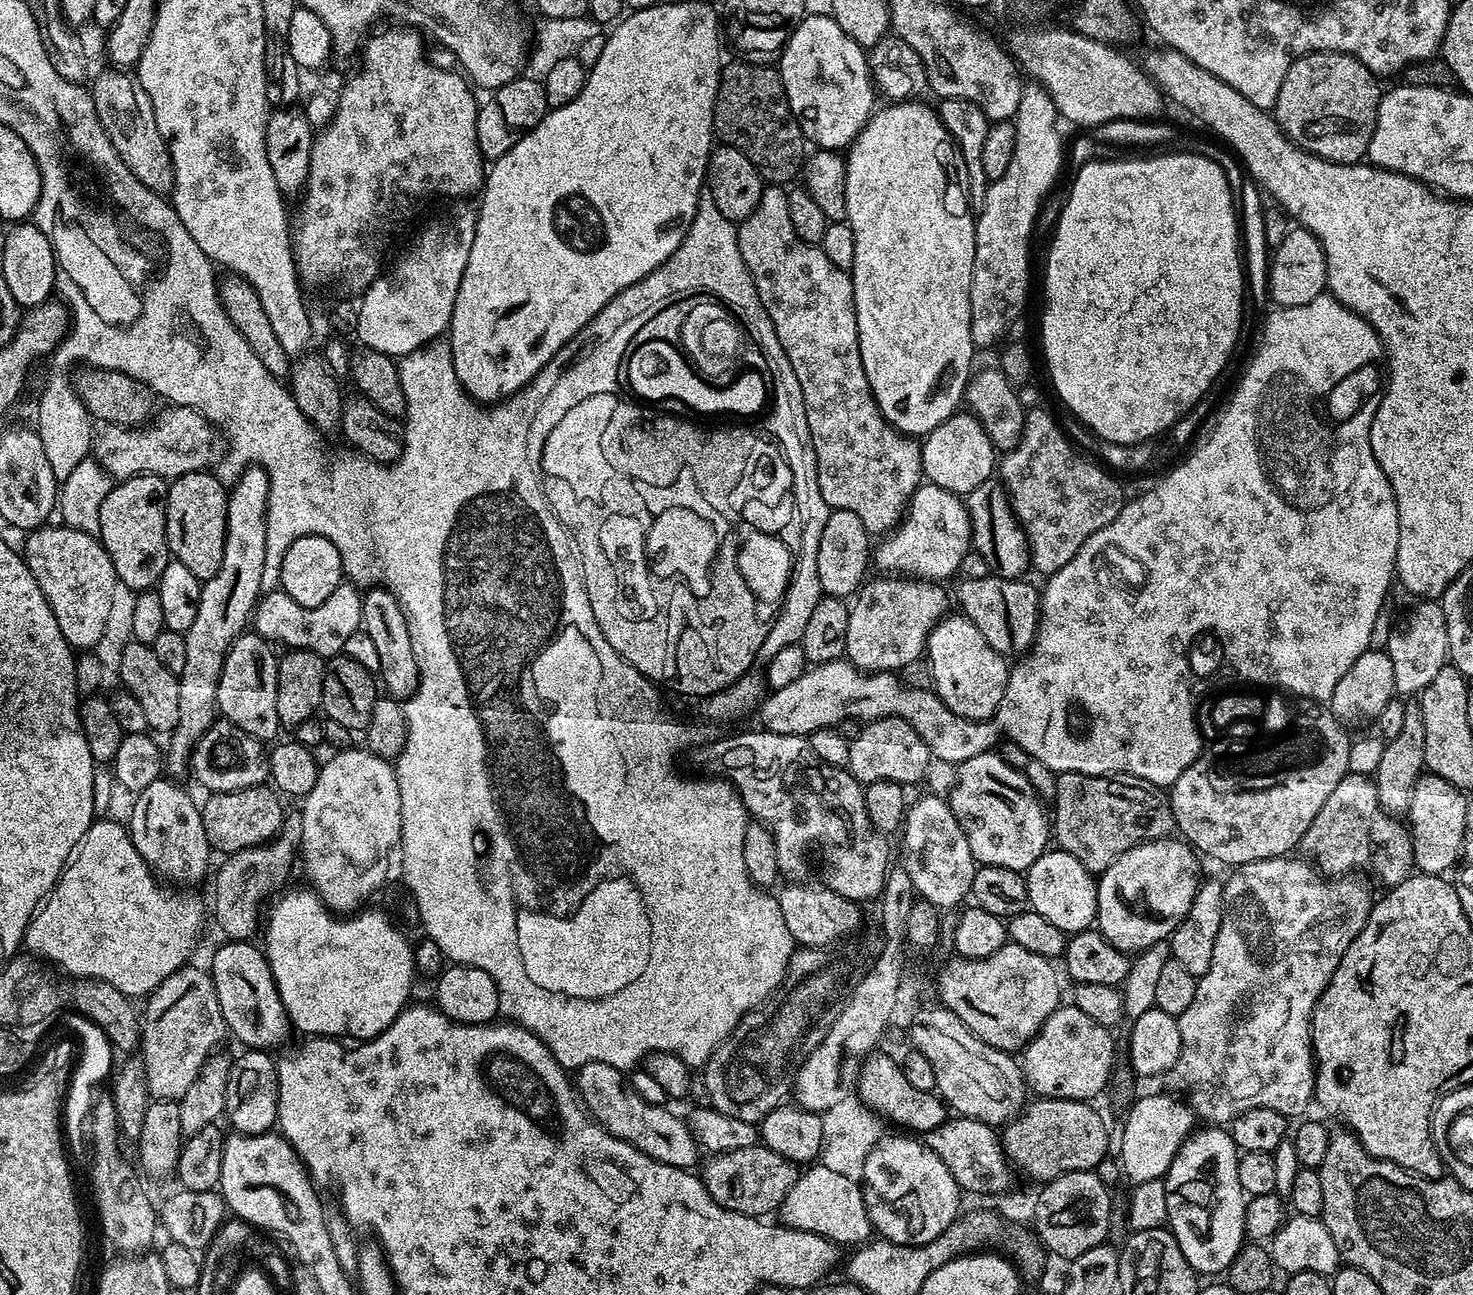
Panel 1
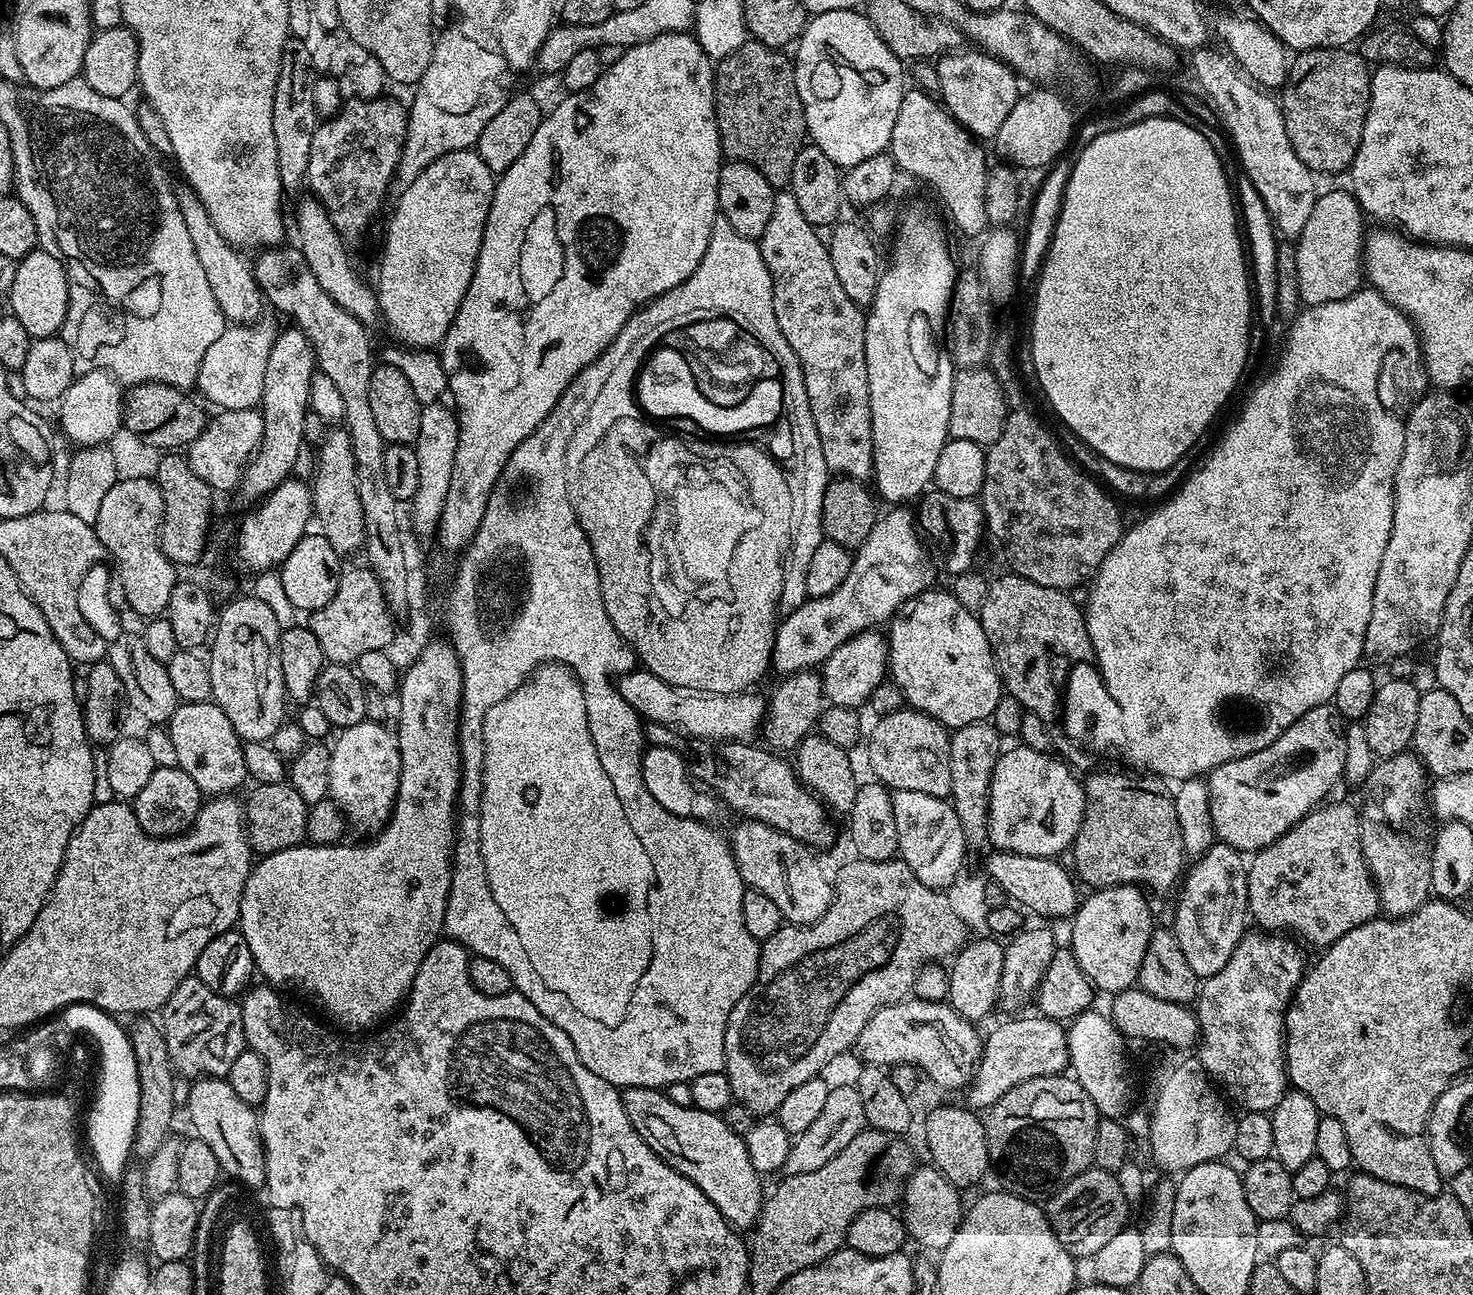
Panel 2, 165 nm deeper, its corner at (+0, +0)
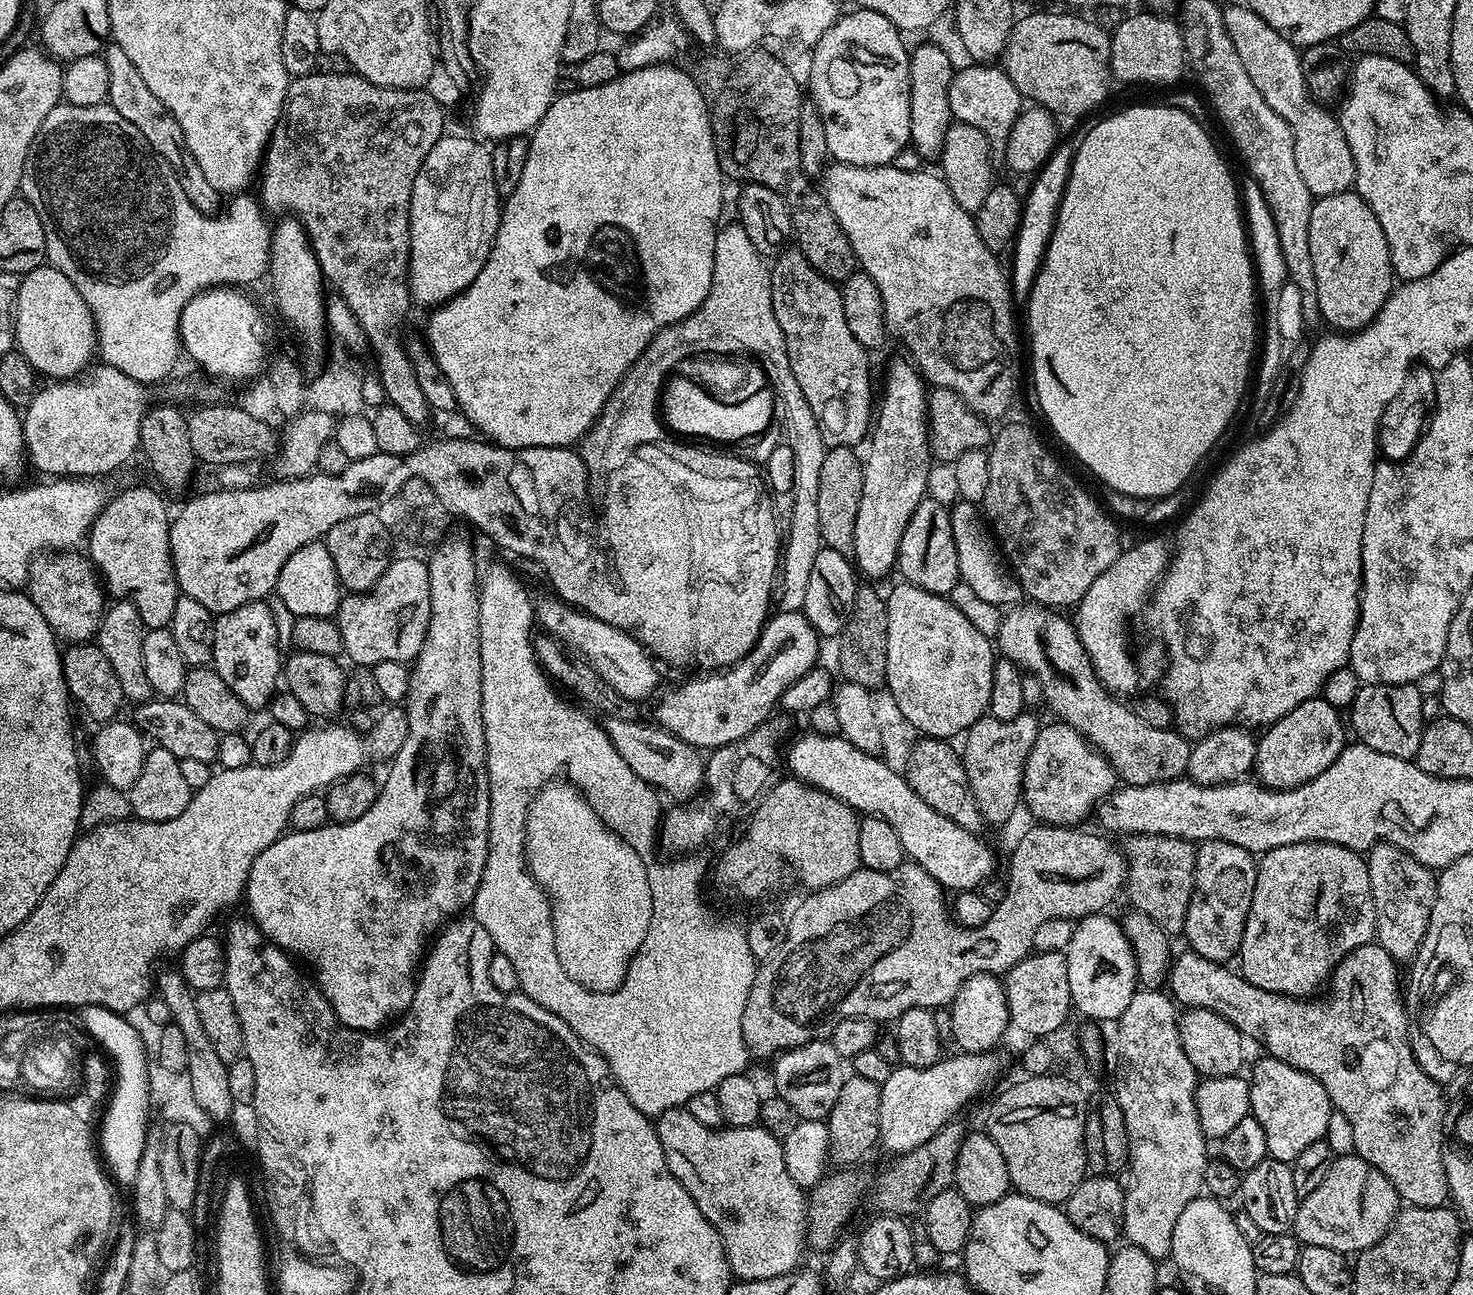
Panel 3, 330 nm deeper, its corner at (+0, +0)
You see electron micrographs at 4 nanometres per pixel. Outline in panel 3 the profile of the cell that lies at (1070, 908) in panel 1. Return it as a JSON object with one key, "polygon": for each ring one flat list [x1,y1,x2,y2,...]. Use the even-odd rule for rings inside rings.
{"polygon":[[809,731,808,736,800,736,792,745,786,748,786,768,793,777,846,802,858,814,864,816,881,816,890,826,894,826,894,831,898,833,898,842,902,842,905,857,911,863,922,866,930,878,934,878,940,883,940,887,945,890,976,890,986,880,993,879,996,868,996,856,992,853,992,848,975,832,966,830,958,826,958,822,950,822,946,814,938,814,908,784,907,775,901,774,897,769,891,768,885,760,878,756,871,756,858,746,854,746,843,736,820,736,817,732]]}

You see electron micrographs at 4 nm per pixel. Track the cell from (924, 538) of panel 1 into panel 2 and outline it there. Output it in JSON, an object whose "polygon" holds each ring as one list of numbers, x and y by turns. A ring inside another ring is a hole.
{"polygon":[[908,506,889,507,888,513,877,519,866,540,855,549,846,582,829,596,811,597,777,623,771,667,775,671,777,668,781,677,823,665,842,642,860,632,887,625,909,598,929,591,932,560,924,549,917,517,910,509]]}

